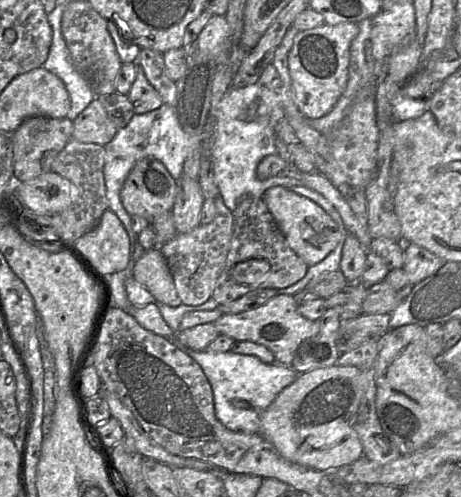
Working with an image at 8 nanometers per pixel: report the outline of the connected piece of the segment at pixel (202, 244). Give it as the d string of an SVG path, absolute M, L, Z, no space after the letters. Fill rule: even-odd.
M220 194L214 198L216 215L208 224L199 224L188 233L177 233L160 249L165 258L182 304L196 306L205 303L224 268L232 238L233 214Z

